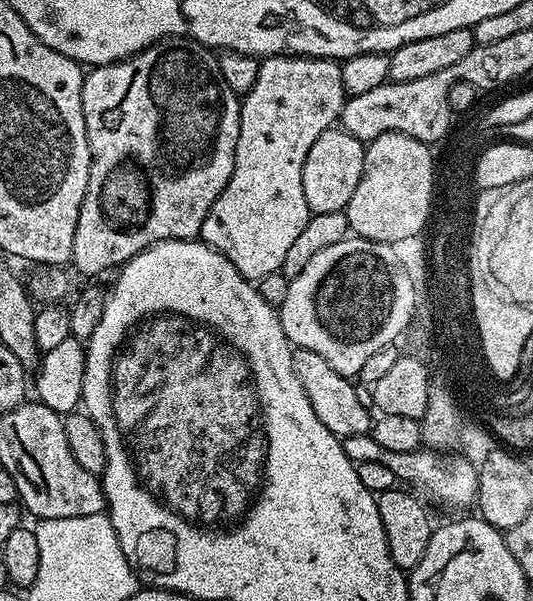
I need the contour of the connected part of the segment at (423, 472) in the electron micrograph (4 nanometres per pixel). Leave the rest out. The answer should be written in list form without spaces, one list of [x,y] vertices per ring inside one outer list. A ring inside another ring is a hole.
[[[371,433],[363,434],[362,436],[350,436],[343,439],[344,451],[346,456],[352,463],[378,463],[385,465],[390,472],[394,472],[397,481],[412,487],[415,491],[418,491],[421,495],[426,494],[432,501],[446,506],[448,508],[466,508],[470,504],[473,505],[476,502],[477,494],[477,472],[474,462],[466,460],[459,454],[446,455],[445,453],[430,450],[427,448],[421,448],[414,452],[391,452],[386,448],[382,448],[382,444],[378,444],[372,439]]]

